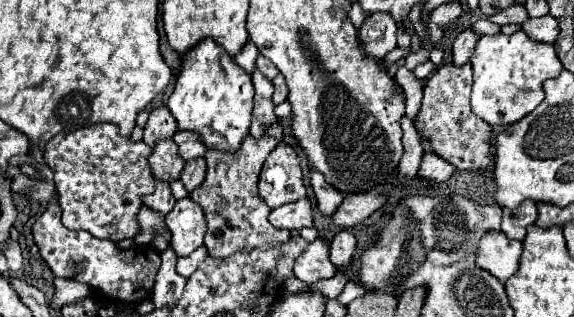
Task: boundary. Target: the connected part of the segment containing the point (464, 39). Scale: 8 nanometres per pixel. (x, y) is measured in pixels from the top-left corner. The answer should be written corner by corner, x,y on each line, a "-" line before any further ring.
471,28
463,30
463,32
455,38
455,42
453,42
453,62
455,62
457,66
463,66
463,64
467,64
467,62
471,60
471,54
473,54
475,44
477,44
479,38
481,38
481,34
473,32

